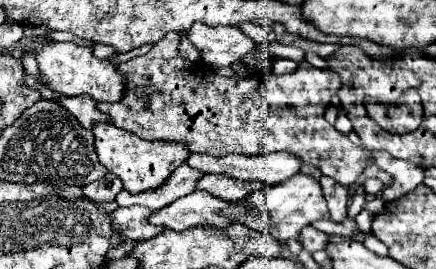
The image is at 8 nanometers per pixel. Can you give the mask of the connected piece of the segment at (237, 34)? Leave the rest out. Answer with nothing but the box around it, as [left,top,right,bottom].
[189,23,277,69]

